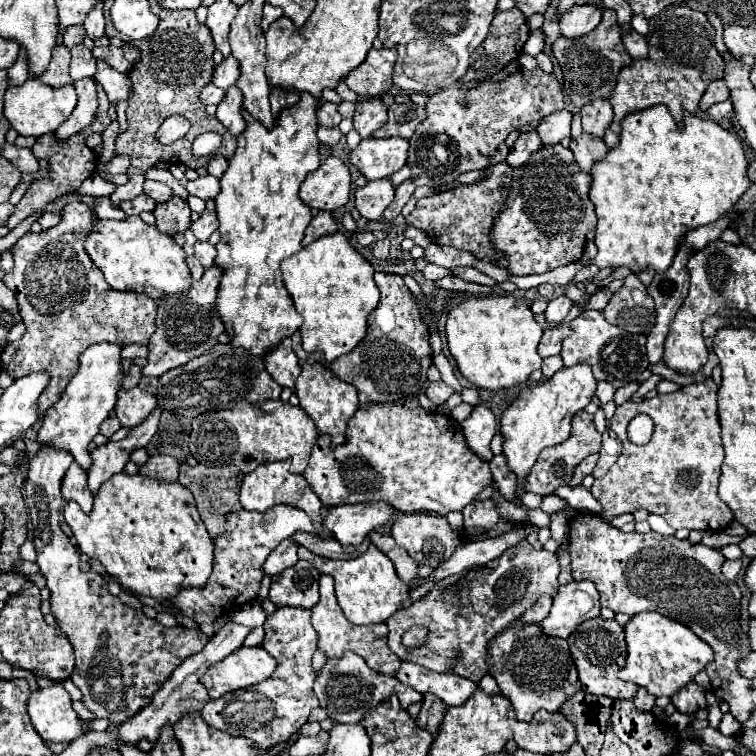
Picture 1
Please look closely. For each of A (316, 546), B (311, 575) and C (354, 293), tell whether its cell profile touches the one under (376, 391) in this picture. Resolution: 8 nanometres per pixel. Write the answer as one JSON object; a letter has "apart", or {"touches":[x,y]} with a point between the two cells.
{"A":"apart","B":"apart","C":{"touches":[366,319]}}

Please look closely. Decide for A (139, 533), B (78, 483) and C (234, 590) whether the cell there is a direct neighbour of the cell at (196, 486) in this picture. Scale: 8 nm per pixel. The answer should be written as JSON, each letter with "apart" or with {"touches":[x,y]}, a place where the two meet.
{"A":{"touches":[196,508]},"B":"apart","C":{"touches":[225,522]}}

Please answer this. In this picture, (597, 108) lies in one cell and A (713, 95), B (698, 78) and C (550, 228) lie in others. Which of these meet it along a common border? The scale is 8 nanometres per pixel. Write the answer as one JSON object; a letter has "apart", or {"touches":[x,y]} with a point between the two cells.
{"A":"apart","B":{"touches":[612,112]},"C":"apart"}

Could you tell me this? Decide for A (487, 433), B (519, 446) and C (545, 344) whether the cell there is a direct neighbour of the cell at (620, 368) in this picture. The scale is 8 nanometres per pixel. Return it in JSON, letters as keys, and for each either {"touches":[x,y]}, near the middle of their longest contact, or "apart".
{"A":"apart","B":{"touches":[584,363]},"C":{"touches":[565,338]}}

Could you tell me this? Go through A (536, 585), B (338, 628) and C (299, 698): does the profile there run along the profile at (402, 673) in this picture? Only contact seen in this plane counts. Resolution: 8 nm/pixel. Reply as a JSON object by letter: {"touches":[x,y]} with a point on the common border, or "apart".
{"A":{"touches":[440,672]},"B":{"touches":[397,669]},"C":"apart"}

